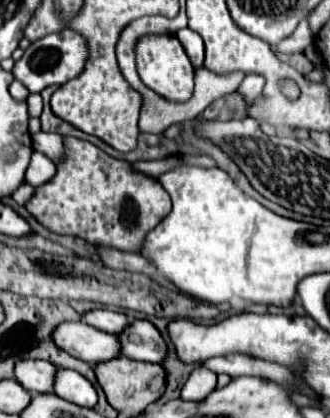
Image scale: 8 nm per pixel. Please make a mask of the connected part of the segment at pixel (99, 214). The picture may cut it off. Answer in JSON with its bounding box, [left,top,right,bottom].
[26,138,170,252]

